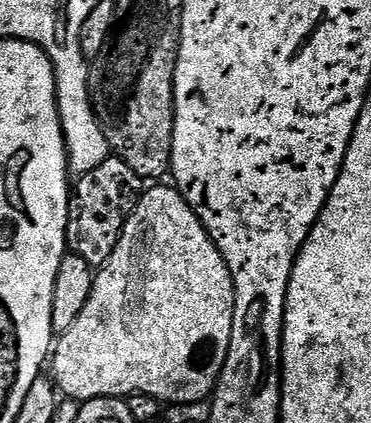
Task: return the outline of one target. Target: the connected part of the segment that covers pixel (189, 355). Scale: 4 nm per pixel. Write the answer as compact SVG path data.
M147 187L138 200L138 205L133 214L128 218L124 230L120 234L120 242L112 250L106 264L97 269L94 285L92 286L92 298L84 306L80 318L76 318L67 332L57 337L52 348L52 359L48 368L52 373L52 379L63 397L70 397L79 402L92 399L108 399L110 397L129 398L135 392L148 394L156 398L163 405L187 404L188 402L200 402L207 399L218 385L218 379L222 373L224 362L228 358L228 346L232 342L232 318L234 317L234 283L232 274L220 254L220 250L212 242L208 230L200 222L200 218L188 206L188 202L182 197L177 187L150 188Z

